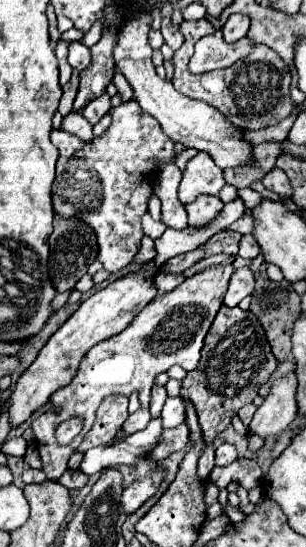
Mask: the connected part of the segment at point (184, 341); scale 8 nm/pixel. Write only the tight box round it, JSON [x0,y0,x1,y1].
[31,265,235,479]

